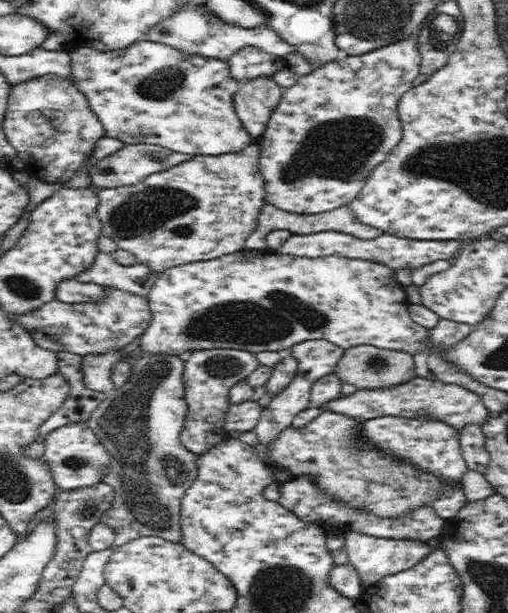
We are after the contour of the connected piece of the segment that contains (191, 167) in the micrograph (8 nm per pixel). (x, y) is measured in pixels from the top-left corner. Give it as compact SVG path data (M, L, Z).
M253 139L252 143L245 148L245 151L226 153L218 156L195 155L191 159L173 168L150 174L145 180L137 184L126 187L104 188L98 192L99 204L96 206L98 217L102 222L102 234L110 236L111 240L117 244L119 249L123 249L135 255L141 264L148 266L156 273L161 273L173 266L194 263L198 260L211 260L243 250L246 246L246 240L251 236L251 233L257 226L259 211L264 207L264 204L267 203L265 200L264 178L258 167L259 154L261 154L261 146L259 146L256 139Z

